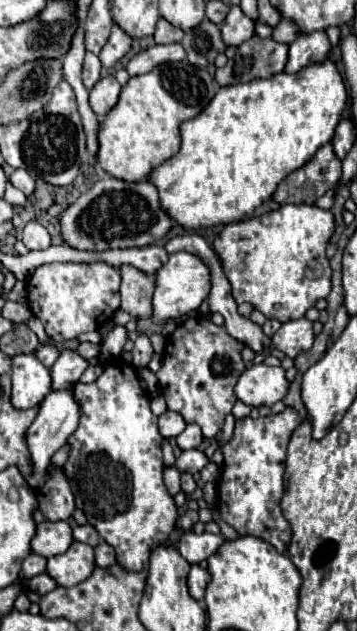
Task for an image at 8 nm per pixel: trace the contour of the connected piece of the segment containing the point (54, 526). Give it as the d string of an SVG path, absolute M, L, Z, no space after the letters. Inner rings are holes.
M42 522L36 526L36 534L30 542L32 552L50 558L50 556L58 556L64 554L70 544L72 544L72 530L68 526L68 522Z

